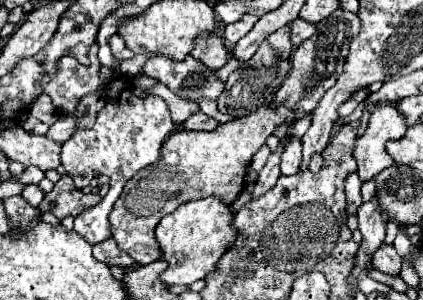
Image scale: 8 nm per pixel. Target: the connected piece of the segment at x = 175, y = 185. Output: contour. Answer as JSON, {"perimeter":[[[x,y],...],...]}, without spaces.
{"perimeter":[[[269,104],[261,106],[257,112],[235,118],[227,124],[221,124],[213,132],[189,132],[175,130],[161,148],[161,158],[157,164],[143,168],[133,176],[119,200],[109,214],[109,230],[121,252],[129,254],[139,266],[155,262],[155,226],[167,214],[171,214],[179,204],[219,196],[225,204],[241,194],[245,186],[245,174],[255,152],[265,144],[273,130],[291,118],[293,112],[285,106],[271,110]]]}

